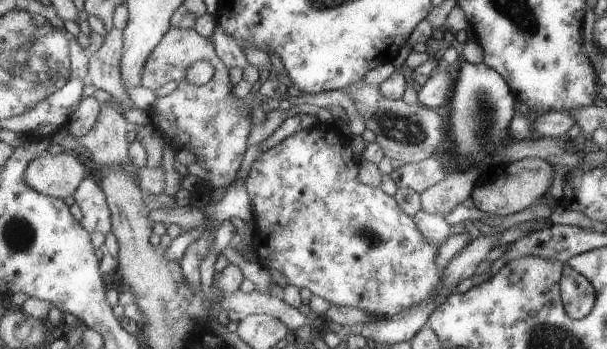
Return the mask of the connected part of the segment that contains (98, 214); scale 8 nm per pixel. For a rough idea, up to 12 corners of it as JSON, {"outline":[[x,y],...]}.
{"outline":[[88,175],[73,197],[90,233],[113,231],[100,182]]}

